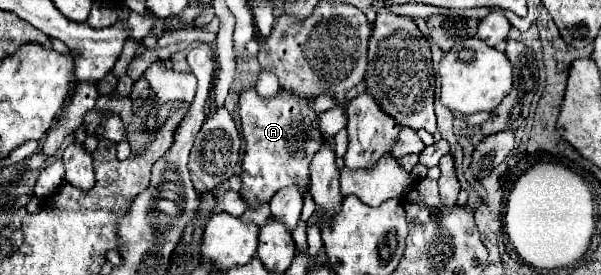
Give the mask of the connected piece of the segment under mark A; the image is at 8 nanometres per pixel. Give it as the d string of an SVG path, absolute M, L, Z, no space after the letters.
M247 88L239 98L241 130L245 136L245 154L241 162L241 196L249 206L269 202L271 196L289 186L299 184L303 192L309 188L309 162L321 146L323 134L317 128L317 116L309 108L309 100L283 90L275 98L261 98L255 88Z

